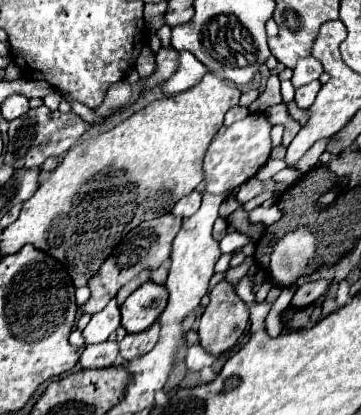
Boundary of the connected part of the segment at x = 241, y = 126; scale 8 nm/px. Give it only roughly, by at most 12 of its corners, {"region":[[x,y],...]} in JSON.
{"region":[[264,113],[216,135],[204,157],[204,191],[254,177],[270,157]]}

